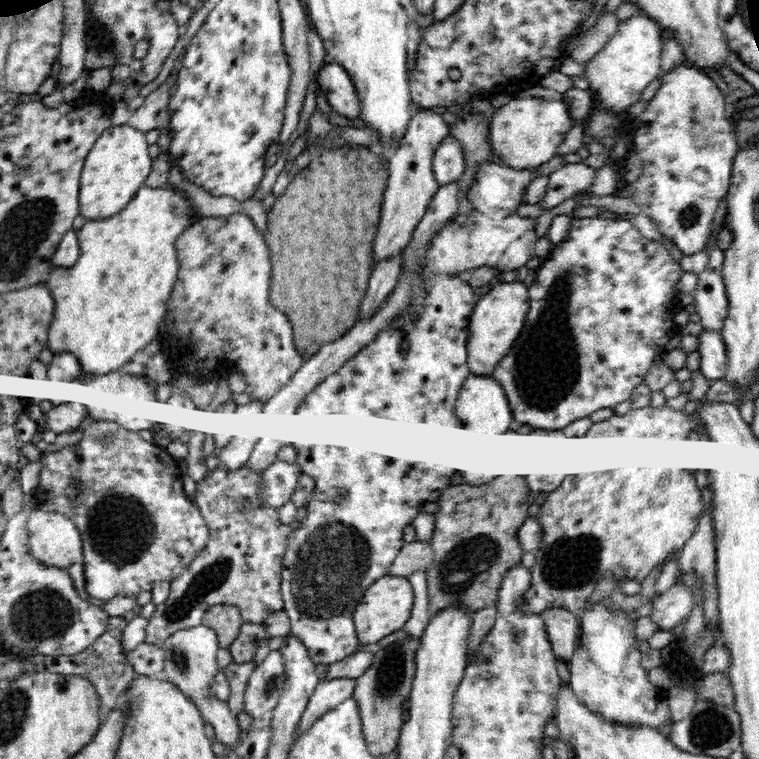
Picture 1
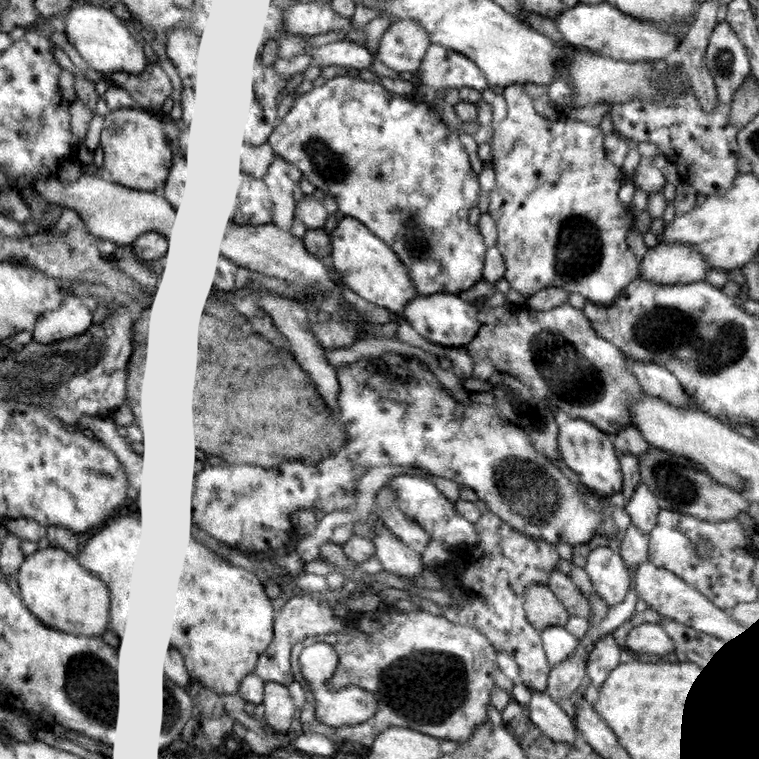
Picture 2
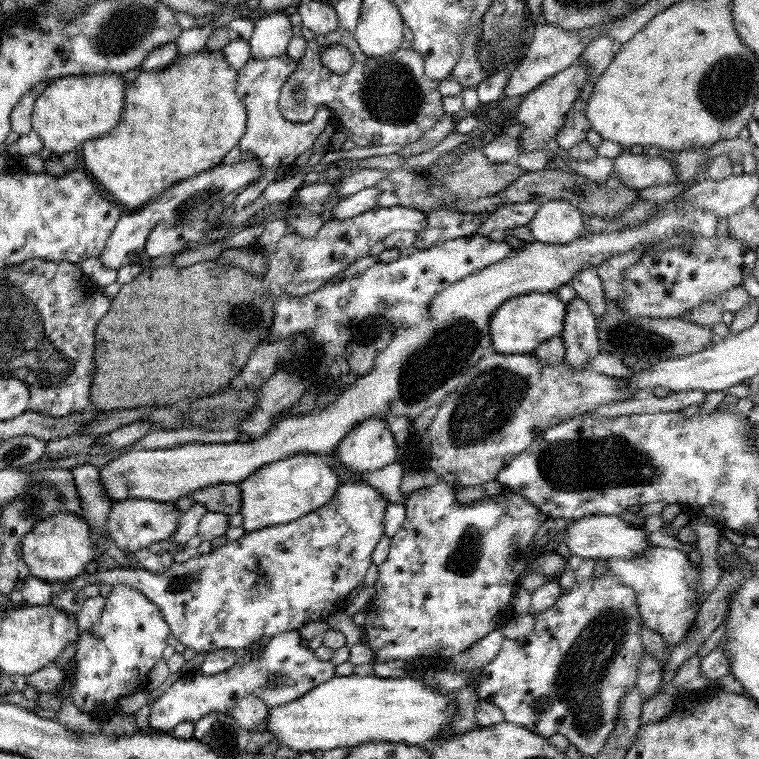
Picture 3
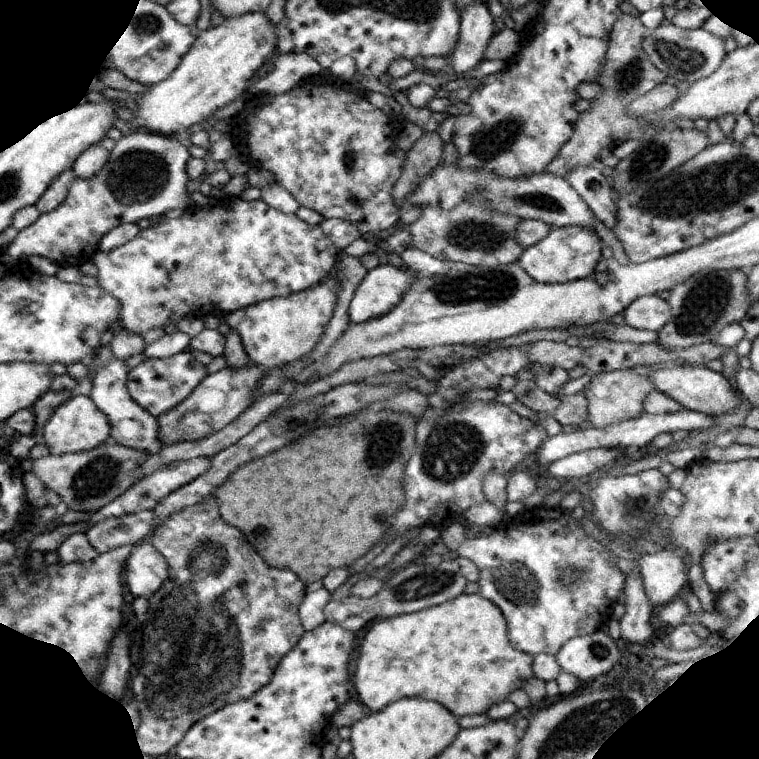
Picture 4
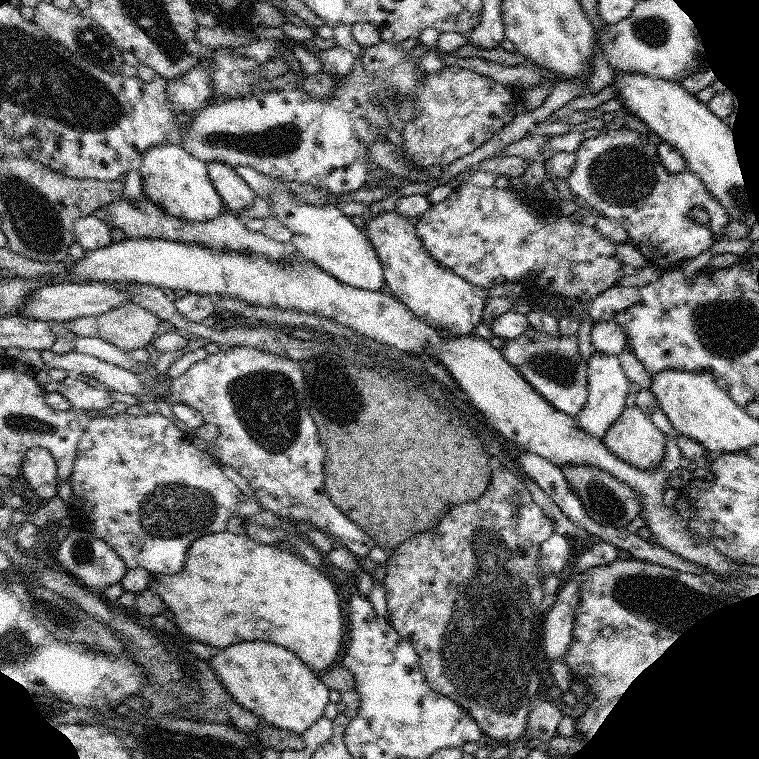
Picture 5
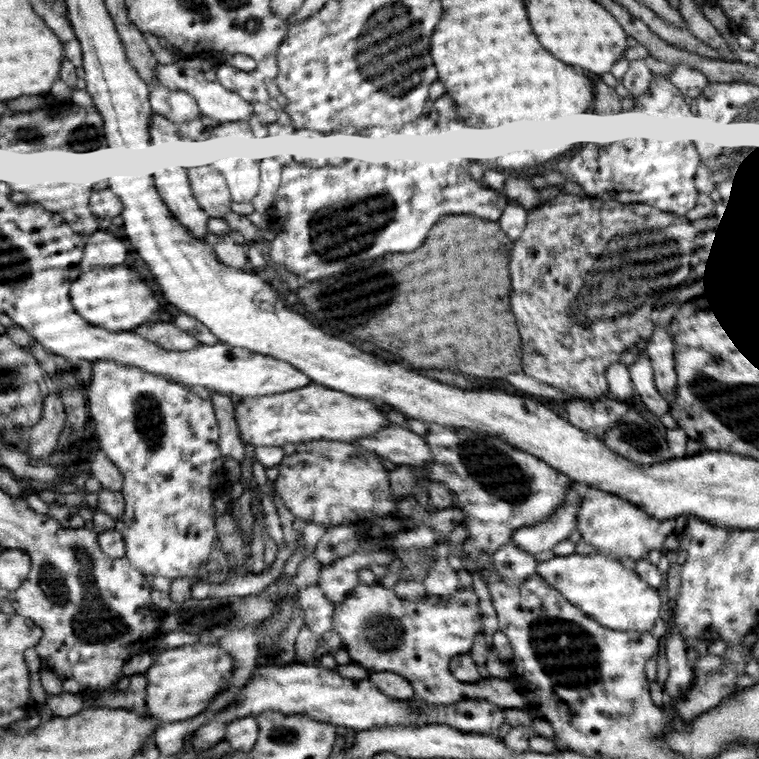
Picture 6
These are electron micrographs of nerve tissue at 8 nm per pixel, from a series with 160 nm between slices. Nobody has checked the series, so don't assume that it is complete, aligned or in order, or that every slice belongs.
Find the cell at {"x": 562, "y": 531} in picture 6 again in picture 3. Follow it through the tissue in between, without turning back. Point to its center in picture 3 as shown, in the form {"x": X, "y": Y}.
{"x": 87, "y": 476}

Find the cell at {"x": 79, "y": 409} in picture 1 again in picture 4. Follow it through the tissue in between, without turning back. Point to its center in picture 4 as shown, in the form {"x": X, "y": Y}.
{"x": 594, "y": 652}

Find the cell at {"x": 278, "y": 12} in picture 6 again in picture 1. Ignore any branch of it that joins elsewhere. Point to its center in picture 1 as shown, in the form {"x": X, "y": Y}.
{"x": 56, "y": 541}

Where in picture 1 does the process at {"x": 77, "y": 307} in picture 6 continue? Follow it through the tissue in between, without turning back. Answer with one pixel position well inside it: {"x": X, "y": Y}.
{"x": 384, "y": 612}

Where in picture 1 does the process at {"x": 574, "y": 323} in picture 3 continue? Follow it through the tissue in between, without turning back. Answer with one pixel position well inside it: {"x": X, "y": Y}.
{"x": 327, "y": 694}

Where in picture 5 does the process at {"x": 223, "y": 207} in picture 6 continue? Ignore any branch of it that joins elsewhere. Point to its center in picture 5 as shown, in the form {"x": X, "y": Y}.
{"x": 129, "y": 327}

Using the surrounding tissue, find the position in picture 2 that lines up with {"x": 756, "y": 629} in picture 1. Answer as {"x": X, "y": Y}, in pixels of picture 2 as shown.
{"x": 690, "y": 78}

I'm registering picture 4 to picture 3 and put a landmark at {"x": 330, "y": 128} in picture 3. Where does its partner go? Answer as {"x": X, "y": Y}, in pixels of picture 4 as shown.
{"x": 565, "y": 542}

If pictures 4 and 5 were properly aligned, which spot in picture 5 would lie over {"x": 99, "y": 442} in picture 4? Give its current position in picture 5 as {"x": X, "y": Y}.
{"x": 608, "y": 454}

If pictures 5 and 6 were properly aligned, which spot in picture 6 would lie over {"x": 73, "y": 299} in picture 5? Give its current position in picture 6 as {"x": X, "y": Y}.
{"x": 153, "y": 130}

